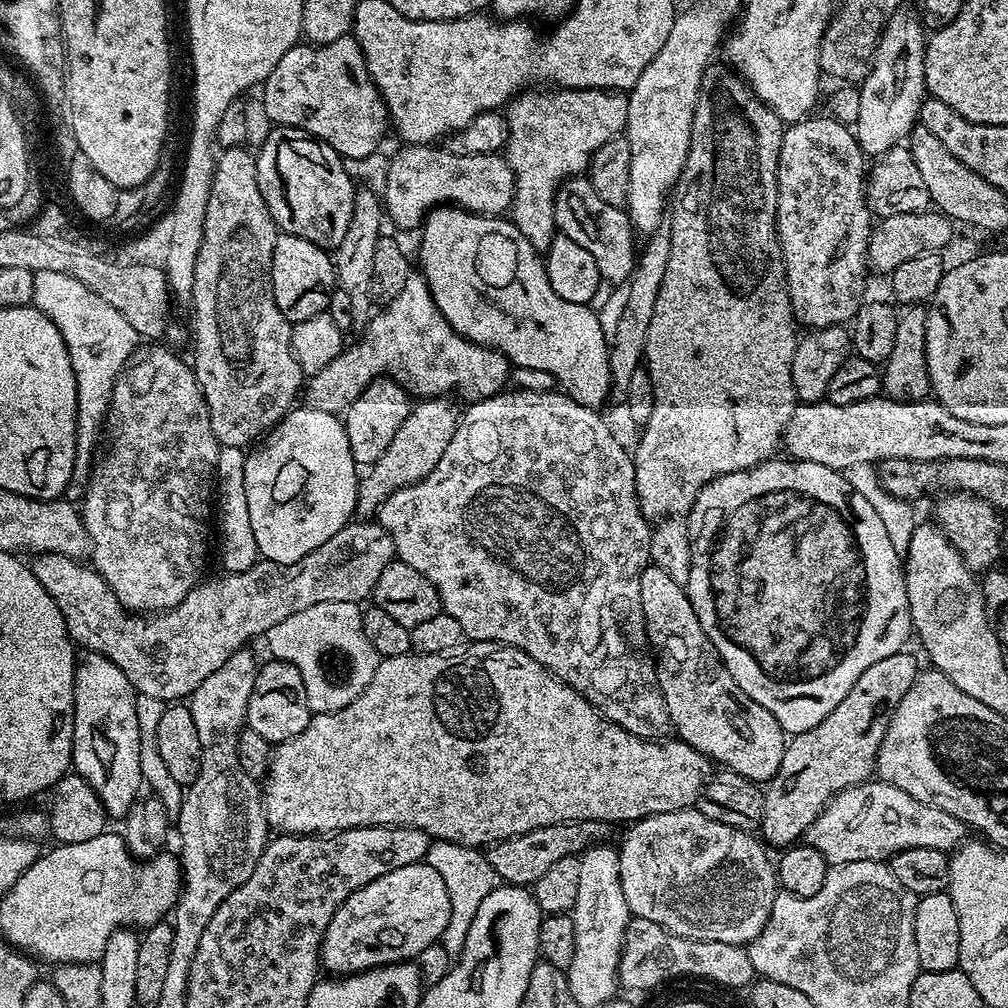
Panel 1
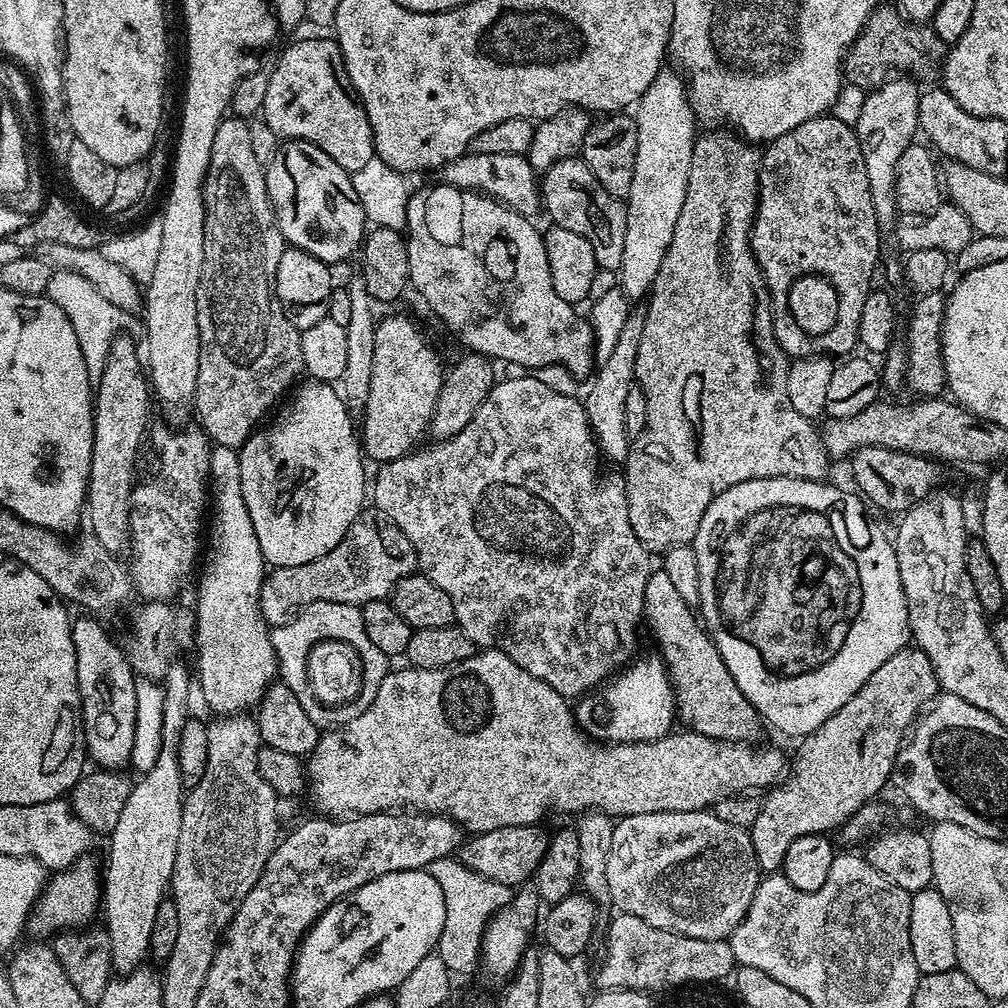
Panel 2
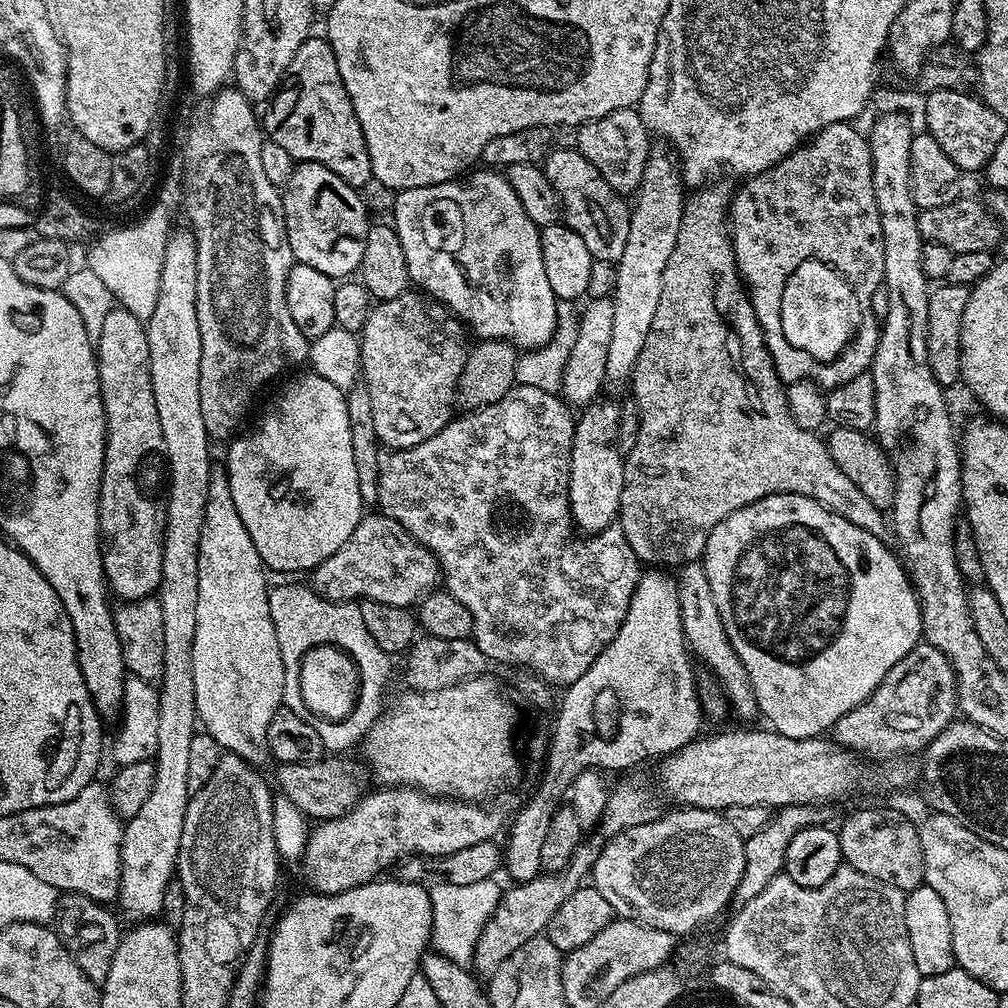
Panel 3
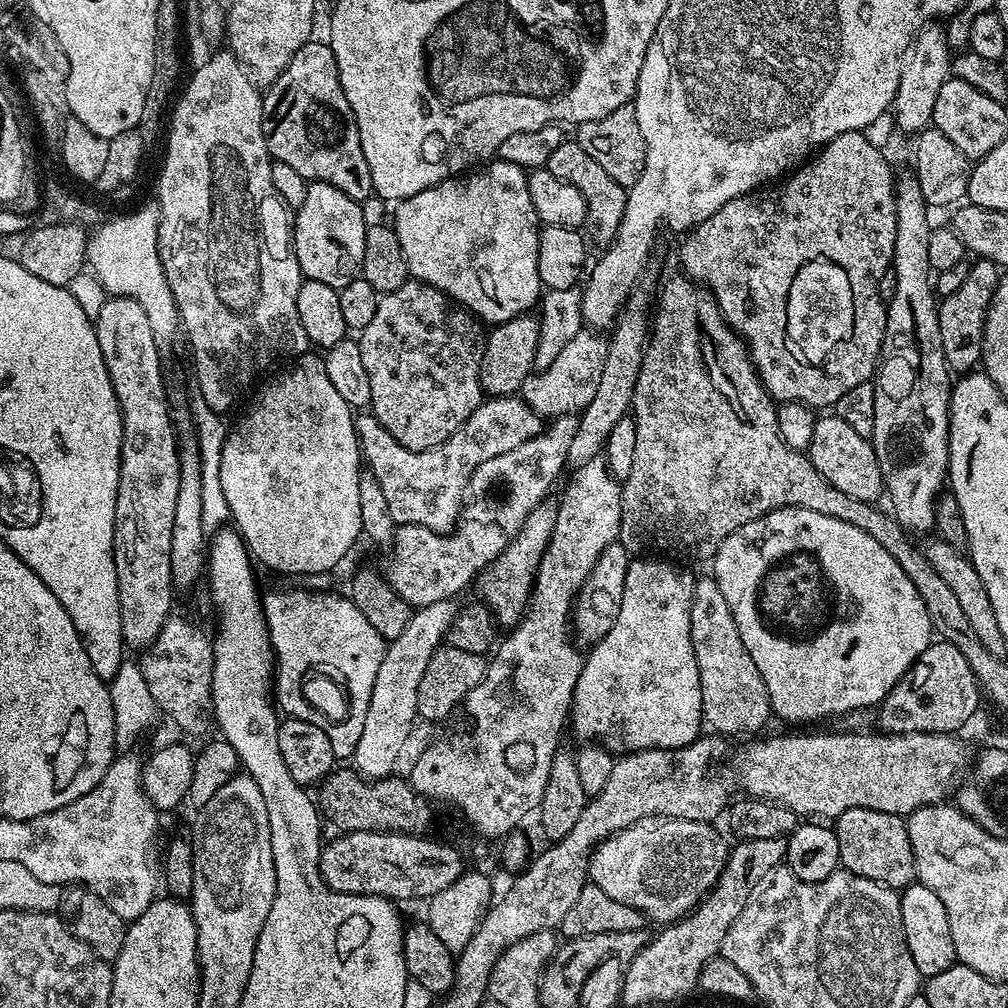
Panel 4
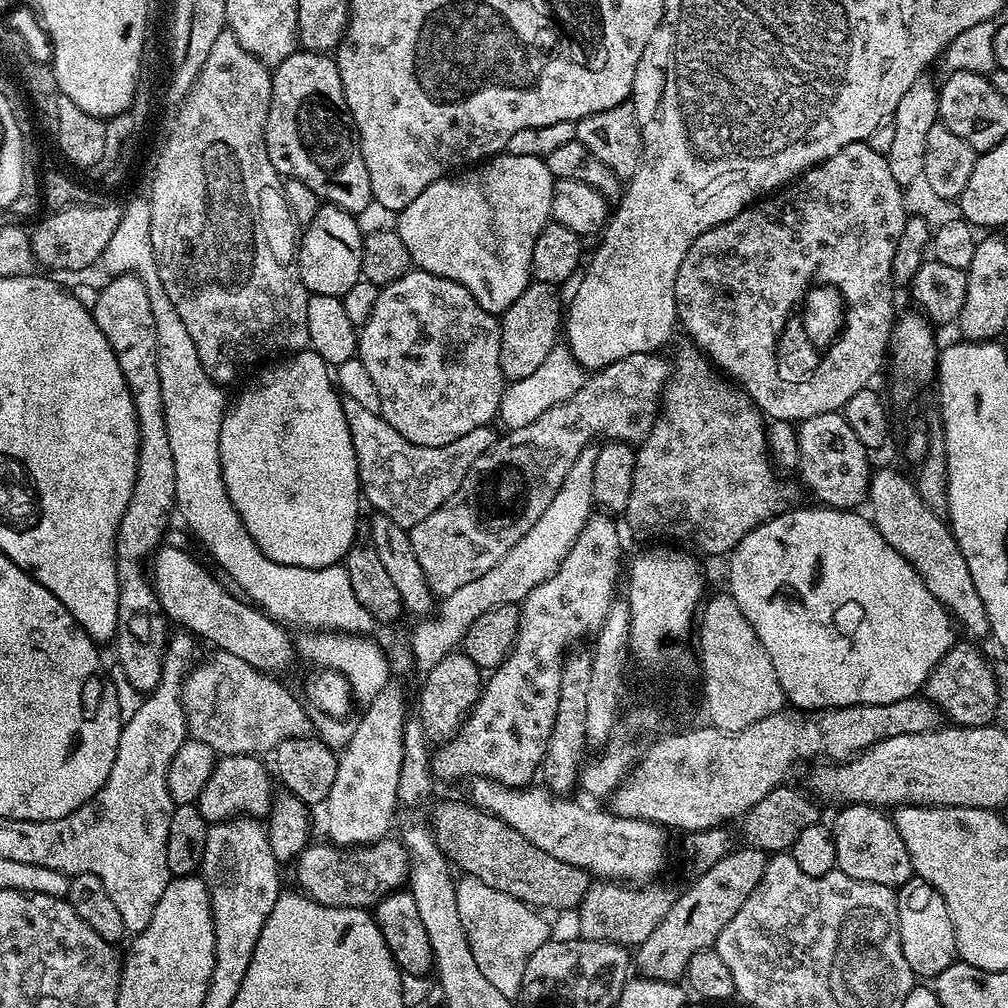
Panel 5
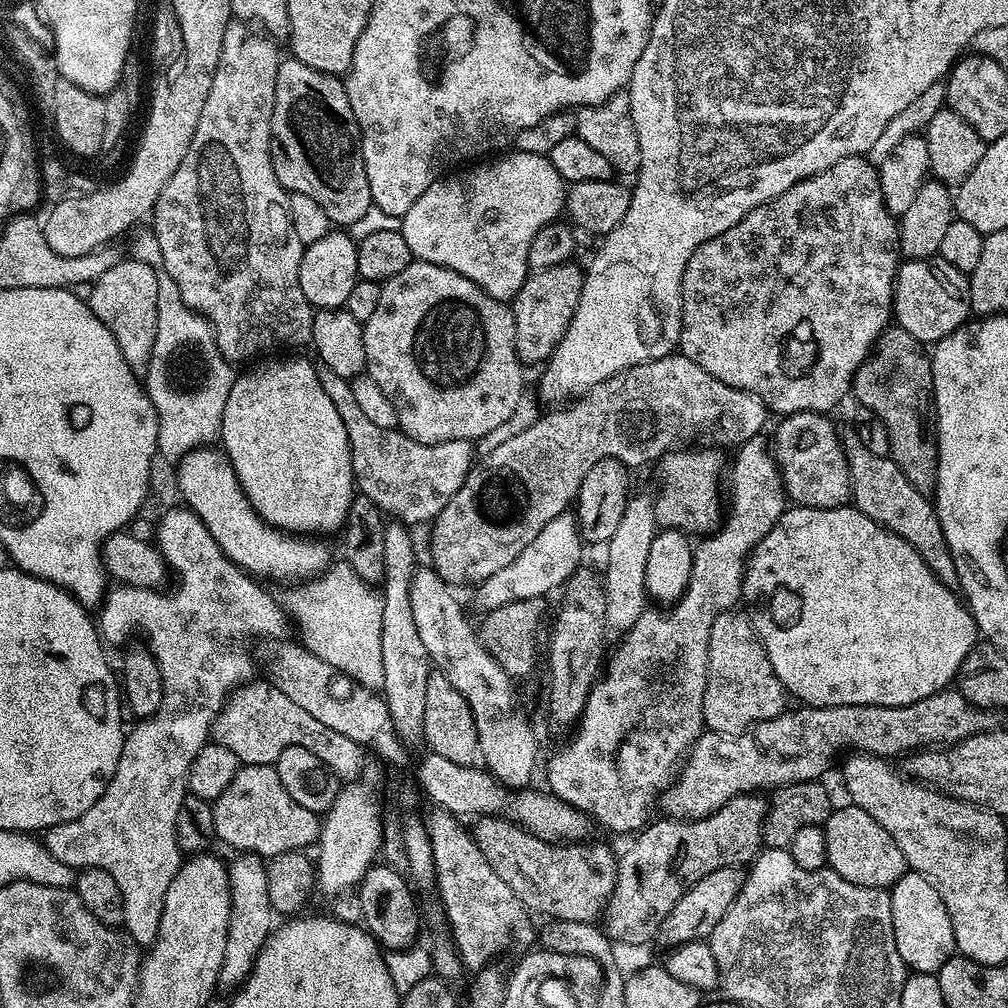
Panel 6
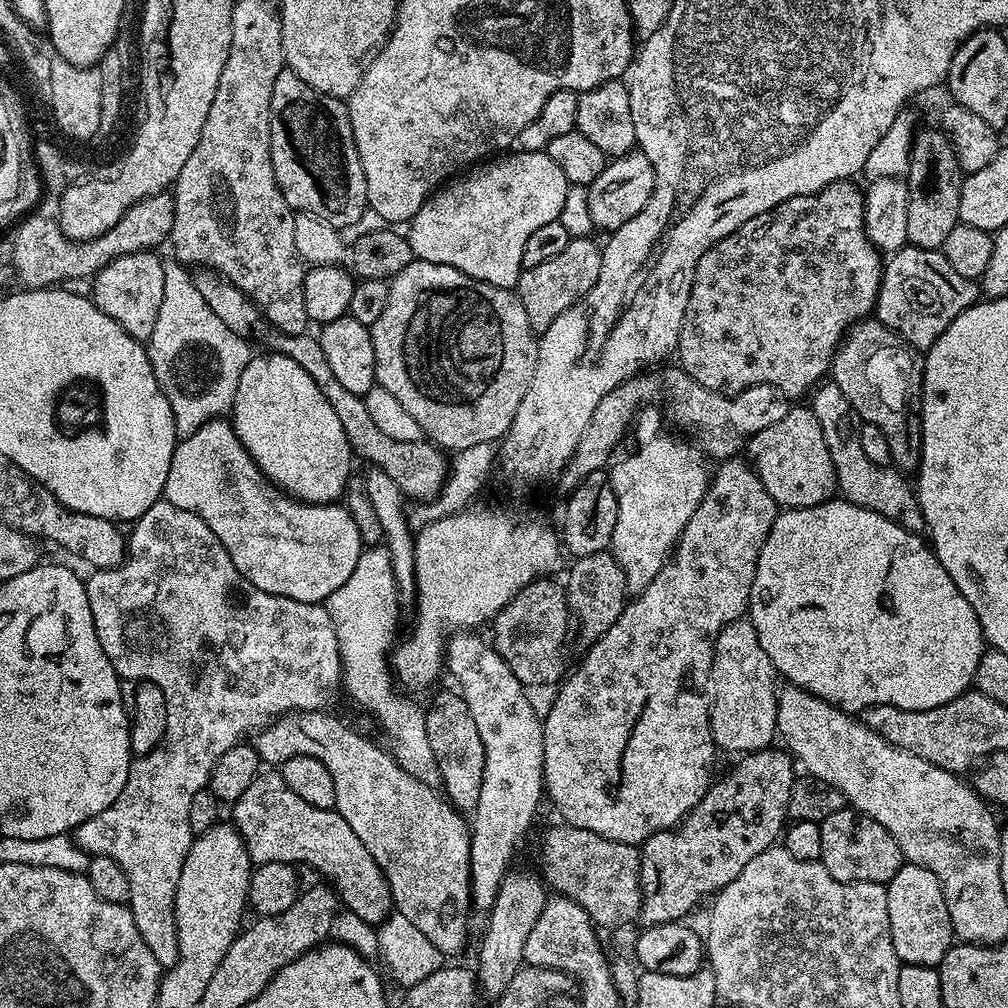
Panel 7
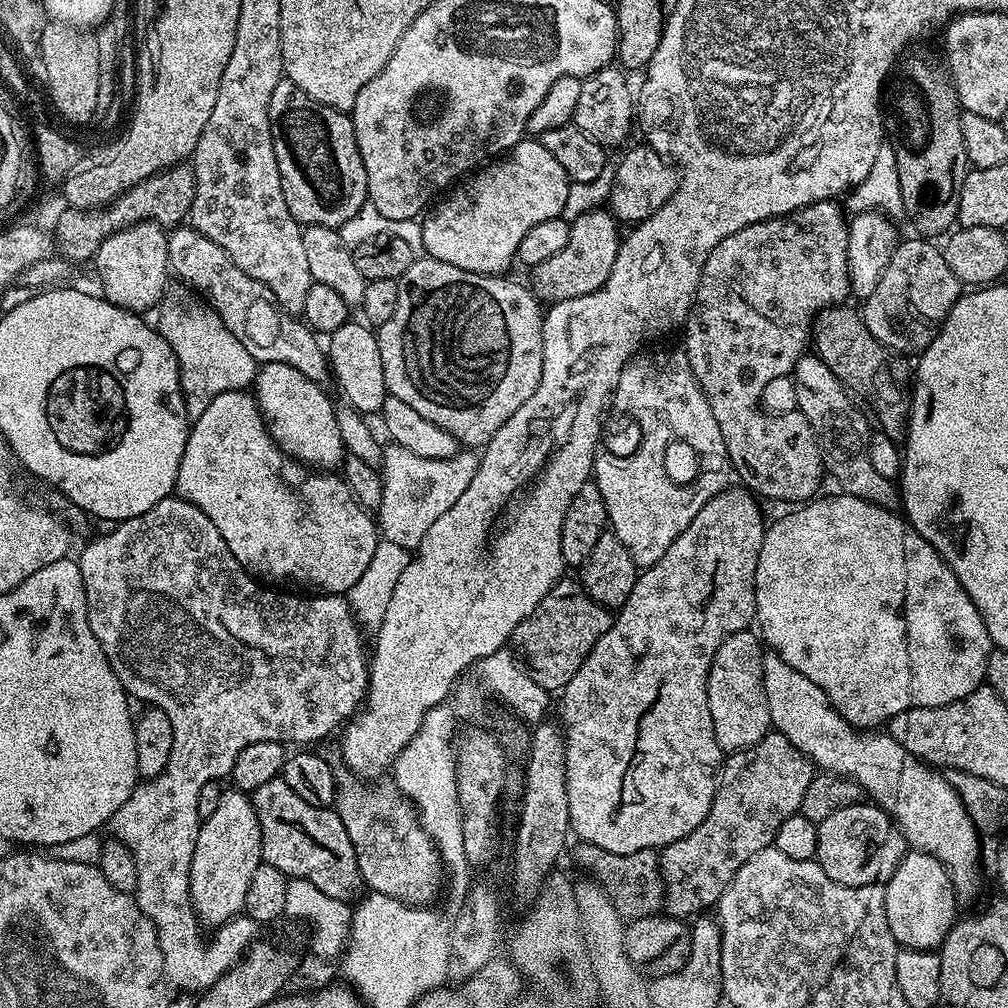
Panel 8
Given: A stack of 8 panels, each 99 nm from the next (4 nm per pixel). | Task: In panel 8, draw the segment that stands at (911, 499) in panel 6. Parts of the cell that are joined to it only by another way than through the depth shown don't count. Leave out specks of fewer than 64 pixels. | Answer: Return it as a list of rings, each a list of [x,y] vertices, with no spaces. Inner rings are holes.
[[[815,354],[800,356],[794,369],[794,379],[798,390],[798,411],[810,422],[820,447],[820,457],[824,459],[824,470],[829,477],[836,479],[841,493],[869,500],[879,508],[895,509],[902,496],[893,481],[882,478],[874,466],[870,466],[868,438],[870,425],[868,417],[852,402],[838,378]]]

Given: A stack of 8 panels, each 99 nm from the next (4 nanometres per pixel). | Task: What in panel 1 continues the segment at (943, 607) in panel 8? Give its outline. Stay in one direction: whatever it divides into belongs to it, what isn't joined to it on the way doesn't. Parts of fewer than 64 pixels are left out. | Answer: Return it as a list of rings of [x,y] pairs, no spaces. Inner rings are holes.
[[[780,459],[763,460],[758,466],[719,476],[702,486],[692,511],[686,517],[692,543],[690,578],[686,591],[694,606],[694,614],[698,614],[698,622],[702,622],[702,630],[706,630],[710,642],[714,642],[720,659],[724,661],[726,670],[730,670],[734,682],[738,682],[738,686],[742,686],[742,690],[746,690],[746,694],[750,694],[750,698],[758,702],[758,706],[766,706],[766,710],[774,714],[785,734],[795,734],[818,726],[818,722],[822,722],[822,718],[826,718],[826,714],[830,714],[830,710],[834,710],[834,706],[838,706],[838,702],[842,702],[842,698],[850,694],[850,686],[858,682],[858,677],[868,667],[874,666],[874,662],[879,662],[882,658],[890,658],[890,654],[901,651],[907,645],[904,643],[908,636],[910,640],[914,629],[902,556],[894,550],[890,534],[886,534],[886,526],[882,523],[882,518],[878,518],[874,506],[870,506],[870,502],[866,502],[866,498],[858,494],[854,486],[850,486],[843,471],[830,466],[818,466],[818,462]]]

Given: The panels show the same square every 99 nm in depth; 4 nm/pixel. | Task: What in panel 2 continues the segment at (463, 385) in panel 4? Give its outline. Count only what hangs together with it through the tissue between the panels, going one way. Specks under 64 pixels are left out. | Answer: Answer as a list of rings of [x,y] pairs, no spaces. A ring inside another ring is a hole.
[[[388,316],[377,323],[374,334],[374,371],[370,374],[370,398],[362,413],[362,452],[369,461],[397,460],[417,447],[416,439],[423,432],[425,435],[429,431],[445,371],[446,364],[440,361],[431,342],[420,333],[419,326],[410,317]]]

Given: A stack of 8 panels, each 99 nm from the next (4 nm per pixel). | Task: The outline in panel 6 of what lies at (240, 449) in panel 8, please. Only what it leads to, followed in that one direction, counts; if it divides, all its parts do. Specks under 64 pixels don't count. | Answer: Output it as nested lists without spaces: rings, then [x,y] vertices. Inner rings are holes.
[[[216,446],[196,448],[179,461],[176,488],[183,503],[210,530],[214,542],[239,568],[253,577],[285,580],[288,586],[316,579],[332,567],[334,557],[327,539],[312,534],[293,534],[267,524],[254,510],[234,474],[230,458]]]

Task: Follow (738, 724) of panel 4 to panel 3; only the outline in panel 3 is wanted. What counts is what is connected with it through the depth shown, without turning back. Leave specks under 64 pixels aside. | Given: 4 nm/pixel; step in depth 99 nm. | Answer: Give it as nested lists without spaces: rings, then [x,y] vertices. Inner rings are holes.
[[[703,563],[679,565],[674,579],[678,590],[679,606],[682,610],[682,630],[691,655],[705,664],[721,690],[728,698],[731,715],[740,720],[748,720],[757,715],[756,699],[750,686],[750,678],[742,666],[742,658],[730,646],[730,638],[726,638],[726,630],[722,626],[722,614],[718,614],[718,605],[714,602],[714,594],[710,591],[710,578],[706,578]]]

